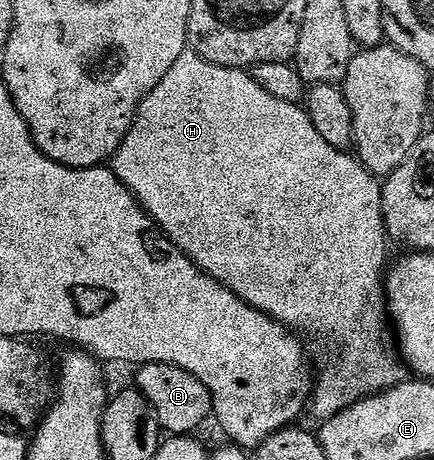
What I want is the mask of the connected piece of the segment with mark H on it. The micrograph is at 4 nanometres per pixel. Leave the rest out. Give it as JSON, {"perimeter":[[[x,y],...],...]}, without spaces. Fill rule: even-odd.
{"perimeter":[[[186,50],[180,55],[178,62],[170,66],[170,74],[166,74],[166,78],[162,78],[162,82],[158,82],[158,86],[154,86],[152,93],[140,103],[122,146],[110,161],[110,167],[116,177],[131,190],[136,201],[150,214],[150,218],[171,238],[174,246],[185,252],[207,276],[229,288],[254,310],[284,324],[297,334],[303,334],[309,341],[312,339],[318,347],[324,348],[324,352],[314,356],[318,379],[315,381],[310,401],[310,412],[313,412],[320,422],[334,418],[358,401],[368,396],[377,396],[379,392],[390,390],[405,383],[406,380],[406,375],[404,376],[406,365],[400,354],[397,337],[390,327],[386,299],[390,237],[388,229],[384,227],[382,184],[360,163],[359,159],[348,155],[347,151],[330,146],[330,142],[326,142],[326,138],[322,138],[322,134],[314,130],[314,122],[310,122],[307,111],[301,105],[282,102],[282,98],[274,98],[274,94],[262,90],[256,79],[243,68],[218,66],[202,58],[197,52]]]}

